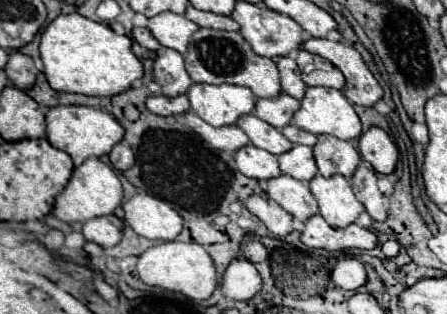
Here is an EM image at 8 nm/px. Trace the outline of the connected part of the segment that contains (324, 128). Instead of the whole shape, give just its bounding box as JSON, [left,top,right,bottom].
[292,86,362,140]

